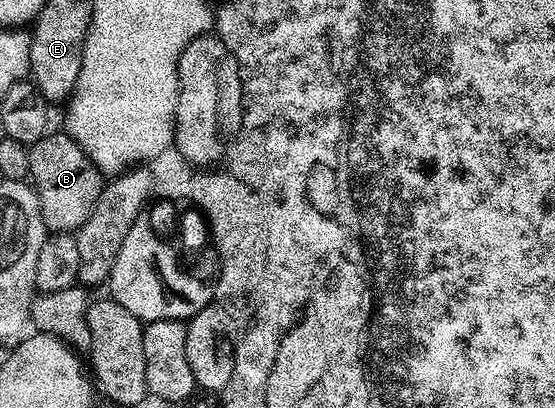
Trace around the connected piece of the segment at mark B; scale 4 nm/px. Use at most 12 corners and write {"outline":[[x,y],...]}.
{"outline":[[64,131],[30,146],[45,230],[75,234],[105,174]]}

